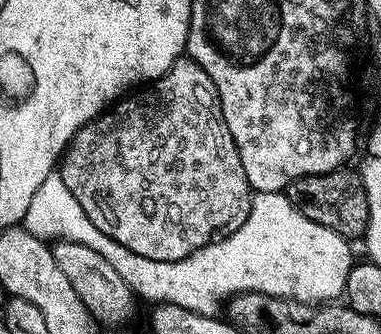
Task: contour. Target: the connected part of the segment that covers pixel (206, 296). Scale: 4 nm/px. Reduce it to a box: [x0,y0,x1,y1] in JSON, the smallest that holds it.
[22,173,353,316]

